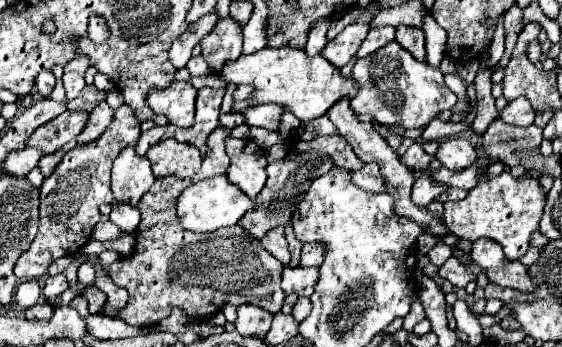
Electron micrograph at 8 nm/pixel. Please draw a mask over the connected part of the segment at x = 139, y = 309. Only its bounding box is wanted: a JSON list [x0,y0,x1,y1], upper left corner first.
[109,126,285,326]

